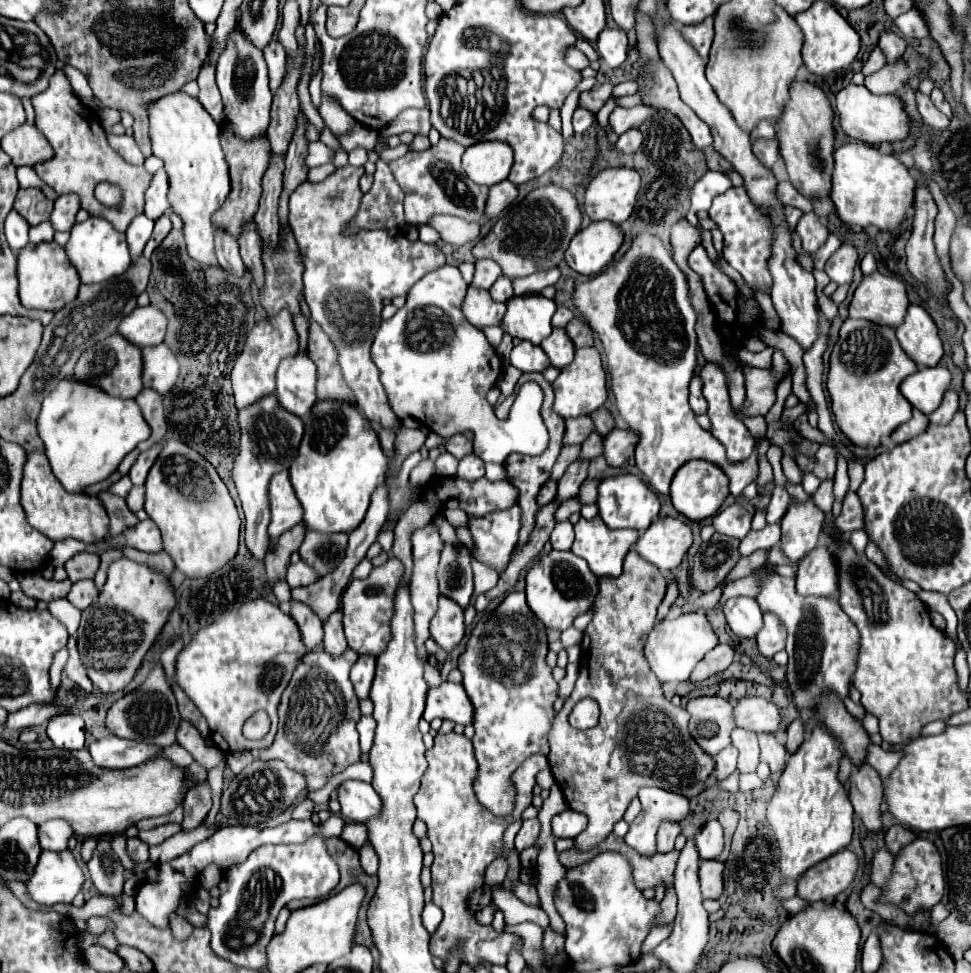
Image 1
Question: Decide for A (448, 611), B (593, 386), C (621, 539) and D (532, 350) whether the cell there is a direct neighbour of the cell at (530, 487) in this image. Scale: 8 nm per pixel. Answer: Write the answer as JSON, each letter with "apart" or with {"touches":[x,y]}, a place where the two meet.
{"A":"apart","B":{"touches":[553,404]},"C":"apart","D":{"touches":[532,371]}}

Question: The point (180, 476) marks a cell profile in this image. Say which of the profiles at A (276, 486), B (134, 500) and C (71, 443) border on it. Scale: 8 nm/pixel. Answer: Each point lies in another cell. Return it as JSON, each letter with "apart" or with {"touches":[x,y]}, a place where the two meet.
{"A":"apart","B":{"touches":[143,496]},"C":"apart"}

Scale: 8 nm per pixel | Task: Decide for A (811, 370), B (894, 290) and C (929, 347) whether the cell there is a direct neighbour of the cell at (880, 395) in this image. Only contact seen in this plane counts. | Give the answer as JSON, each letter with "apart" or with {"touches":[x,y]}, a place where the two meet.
{"A":{"touches":[832,417]},"B":{"touches":[871,323]},"C":{"touches":[904,350]}}

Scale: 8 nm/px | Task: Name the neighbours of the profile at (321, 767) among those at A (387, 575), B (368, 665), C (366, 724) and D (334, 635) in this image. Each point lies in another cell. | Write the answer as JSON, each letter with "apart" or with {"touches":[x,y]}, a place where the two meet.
{"A":{"touches":[354,650]},"B":{"touches":[351,680]},"C":{"touches":[357,734]},"D":{"touches":[333,654]}}

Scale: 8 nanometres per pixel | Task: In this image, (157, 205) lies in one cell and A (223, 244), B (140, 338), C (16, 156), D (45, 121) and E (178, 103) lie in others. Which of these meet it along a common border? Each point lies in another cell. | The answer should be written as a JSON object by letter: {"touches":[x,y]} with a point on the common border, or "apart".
{"A":"apart","B":"apart","C":"apart","D":{"touches":[144,194]},"E":{"touches":[168,189]}}

